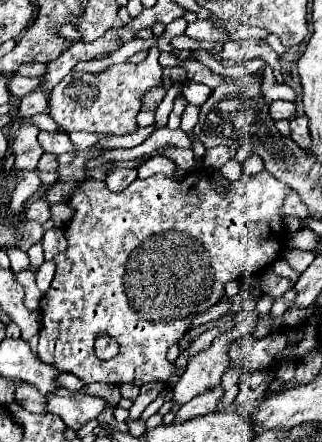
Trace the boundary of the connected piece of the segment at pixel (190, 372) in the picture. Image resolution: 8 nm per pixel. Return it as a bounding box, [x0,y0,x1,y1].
[173,318,257,406]

